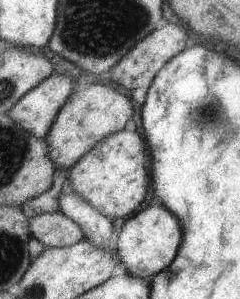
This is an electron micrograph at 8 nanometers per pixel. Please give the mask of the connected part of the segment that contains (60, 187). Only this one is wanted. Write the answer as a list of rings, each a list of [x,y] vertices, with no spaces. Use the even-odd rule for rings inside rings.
[[[57,168],[55,184],[42,195],[32,197],[32,199],[28,199],[26,203],[21,205],[26,217],[33,218],[36,215],[40,215],[40,213],[59,212],[62,209],[62,207],[59,207],[60,199],[68,189],[69,174],[70,171]]]

